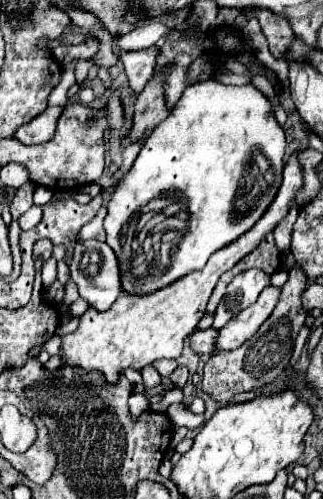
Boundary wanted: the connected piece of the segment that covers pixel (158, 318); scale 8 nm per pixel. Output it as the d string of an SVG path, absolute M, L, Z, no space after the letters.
M297 154L289 158L283 170L283 184L279 188L277 198L273 200L269 212L255 224L245 236L237 238L227 248L221 248L221 252L215 252L203 270L191 272L183 276L181 280L173 282L169 288L161 288L159 292L153 292L149 296L131 296L121 294L117 302L113 302L113 308L105 312L97 312L95 308L89 308L79 322L79 328L71 334L65 334L61 338L61 360L65 366L77 366L87 372L101 372L109 384L117 384L119 376L127 370L143 370L145 366L153 364L155 360L169 358L175 360L181 356L183 342L189 334L193 334L195 326L205 314L207 300L223 272L233 268L241 258L245 258L253 248L257 248L257 242L265 238L265 234L273 232L277 222L285 218L289 204L295 200L297 190L301 188L301 166L297 162Z

